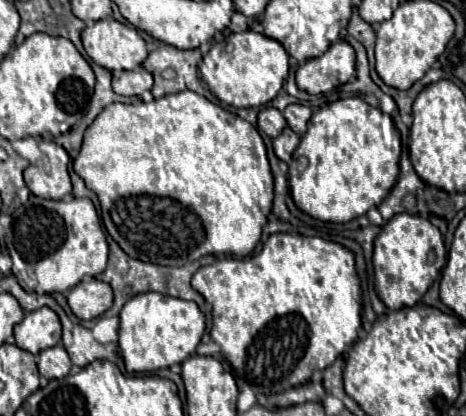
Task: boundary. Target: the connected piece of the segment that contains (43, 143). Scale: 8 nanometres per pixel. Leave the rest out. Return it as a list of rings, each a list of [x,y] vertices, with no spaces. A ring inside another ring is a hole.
[[[39,140],[39,148],[49,156],[49,172],[43,166],[29,164],[23,172],[27,188],[39,198],[61,200],[71,194],[71,180],[69,180],[69,156],[67,152],[51,140]]]

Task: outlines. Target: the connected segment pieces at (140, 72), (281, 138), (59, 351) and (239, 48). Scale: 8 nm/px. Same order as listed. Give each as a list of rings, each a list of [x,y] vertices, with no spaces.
[[[145,68],[113,72],[113,90],[121,96],[139,96],[153,86],[153,76]]]
[[[283,128],[283,132],[273,140],[273,150],[275,150],[279,160],[289,164],[291,162],[291,154],[297,148],[297,144],[299,144],[299,136],[291,128]]]
[[[53,346],[53,348],[41,350],[37,354],[37,366],[39,366],[39,374],[43,378],[53,380],[53,378],[63,378],[69,374],[71,360],[63,346]]]
[[[245,30],[239,34],[229,34],[217,42],[209,54],[203,56],[199,72],[201,80],[221,102],[233,108],[265,106],[277,96],[287,78],[289,56],[277,40],[253,30]]]

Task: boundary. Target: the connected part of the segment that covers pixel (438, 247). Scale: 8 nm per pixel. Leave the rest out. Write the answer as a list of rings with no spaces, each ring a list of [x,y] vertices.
[[[403,212],[393,216],[377,234],[373,242],[371,262],[375,272],[375,290],[379,298],[389,310],[399,310],[403,306],[415,306],[423,298],[427,288],[445,266],[447,252],[437,226],[421,216]]]

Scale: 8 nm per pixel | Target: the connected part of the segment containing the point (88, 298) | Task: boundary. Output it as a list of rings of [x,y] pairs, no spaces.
[[[83,278],[67,294],[67,304],[79,320],[93,320],[113,304],[113,292],[107,282],[97,278]]]

